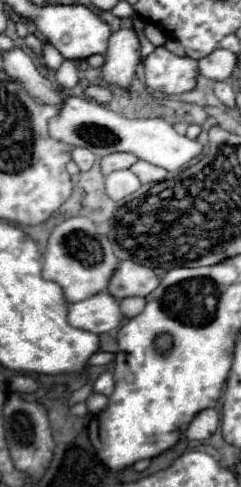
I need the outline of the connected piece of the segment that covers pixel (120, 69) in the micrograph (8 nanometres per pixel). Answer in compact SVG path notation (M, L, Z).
M119 28L109 38L101 74L105 82L129 88L139 64L139 38L133 28Z

